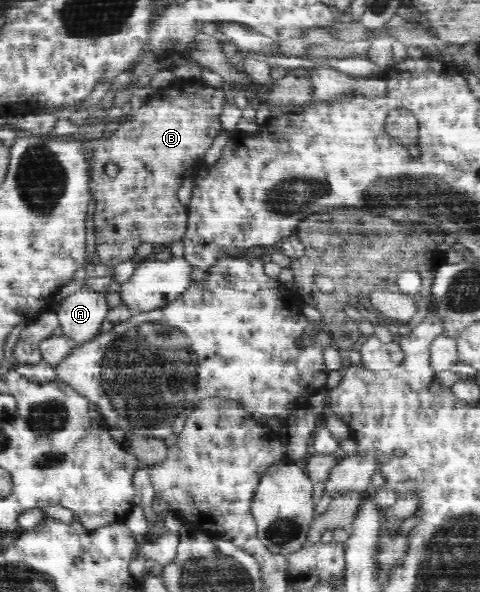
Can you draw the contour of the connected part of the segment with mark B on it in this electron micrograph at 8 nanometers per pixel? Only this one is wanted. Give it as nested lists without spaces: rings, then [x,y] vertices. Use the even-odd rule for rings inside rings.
[[[207,86],[205,102],[199,94],[195,98],[175,96],[175,98],[157,98],[143,103],[133,114],[133,120],[122,122],[123,126],[115,130],[113,136],[87,140],[82,152],[93,152],[91,166],[90,194],[95,198],[93,210],[96,254],[105,266],[113,267],[120,262],[131,260],[142,242],[150,242],[157,248],[164,248],[170,242],[181,241],[187,230],[188,211],[177,198],[177,191],[186,178],[190,178],[198,160],[202,160],[213,140],[221,132],[219,108],[223,108],[221,92]],[[109,162],[117,164],[117,176],[109,176],[106,166]]]

